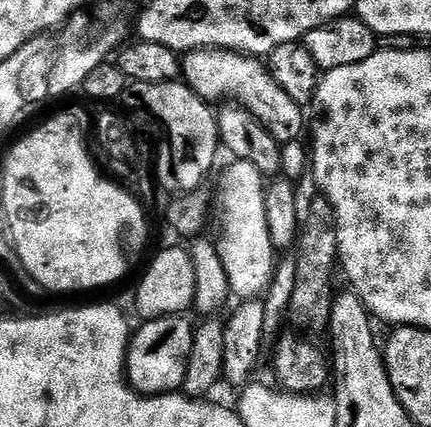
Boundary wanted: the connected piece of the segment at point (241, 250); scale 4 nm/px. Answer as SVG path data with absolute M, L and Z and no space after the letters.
M236 160L230 161L230 166L226 168L221 174L221 183L217 186L217 198L215 194L215 218L221 221L221 231L215 237L215 245L219 260L222 261L222 266L226 270L227 280L229 281L229 289L238 299L256 299L258 296L264 295L265 291L269 289L269 282L272 280L275 273L275 249L271 242L271 233L267 226L267 208L265 207L265 192L267 187L266 175L259 172L259 168L250 162L238 162Z

